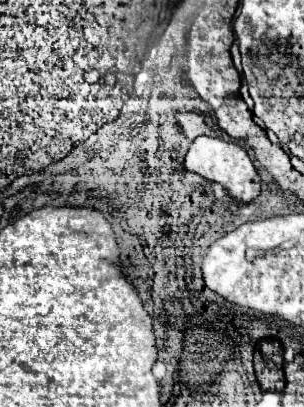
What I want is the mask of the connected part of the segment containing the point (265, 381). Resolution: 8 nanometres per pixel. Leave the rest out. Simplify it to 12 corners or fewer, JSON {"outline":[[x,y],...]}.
{"outline":[[255,344],[253,366],[261,390],[283,390],[283,348]]}

